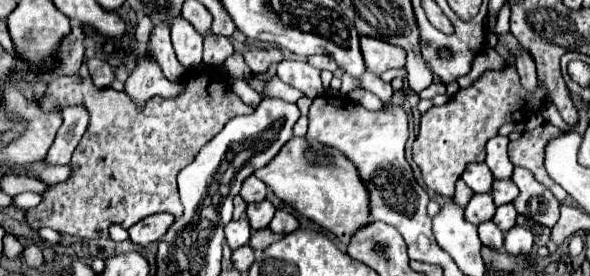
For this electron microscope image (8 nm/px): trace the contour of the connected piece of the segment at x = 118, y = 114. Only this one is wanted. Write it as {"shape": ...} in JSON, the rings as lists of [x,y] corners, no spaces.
{"shape":[[[83,63],[75,75],[59,75],[51,81],[41,107],[49,111],[57,105],[85,105],[91,121],[71,159],[73,167],[77,167],[73,179],[69,179],[69,183],[51,185],[43,193],[43,203],[27,211],[27,223],[33,231],[51,227],[57,233],[81,239],[109,237],[107,229],[111,223],[129,229],[143,217],[155,213],[181,217],[183,205],[177,191],[179,171],[195,159],[197,151],[201,151],[229,119],[253,111],[253,107],[245,105],[231,91],[219,67],[211,65],[189,69],[189,83],[181,95],[171,99],[153,97],[143,111],[137,111],[125,93],[97,89]]]}

